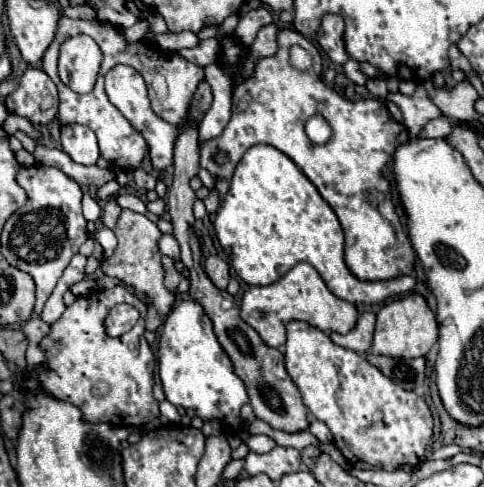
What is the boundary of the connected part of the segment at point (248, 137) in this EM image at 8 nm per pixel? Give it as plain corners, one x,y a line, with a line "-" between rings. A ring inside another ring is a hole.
282,27
280,31
278,31
278,53
274,55
274,57
260,57
258,61
256,61
256,67
254,67
254,71
242,81
242,83
236,83
234,85
234,89
232,89
232,117
230,117
230,121
228,121
228,125
224,127
224,131
218,135
218,137
214,137
214,139
208,139
208,141
202,141
202,167
204,169
208,169
216,179
226,179
226,181
230,181
232,179
232,173
234,173
234,169
236,169
236,165
238,165
238,161
242,159
242,155
252,147
252,145
258,145
258,143
266,143
266,145
272,145
272,147
276,147
278,151
282,151
284,155
288,155
298,167
300,167
300,171
312,181
312,185
318,189
318,193
322,195
322,199
332,207
332,211
336,213
336,217
340,219
340,225
342,225
342,229
344,229
344,235
346,235
346,265
348,265
348,269
358,277
358,279
364,279
364,281
378,281
378,279
394,279
394,277
400,277
400,275
408,275
408,273
412,273
412,269
414,269
414,251
412,251
412,245
410,245
410,241
408,241
407,230
405,225
401,222
399,216
396,213
395,205
392,201
392,193
391,197
389,197
390,185
388,185
388,181
382,177
382,167
392,159
392,153
396,151
396,145
400,145
400,143
404,143
404,141
408,141
408,129
402,125
402,123
398,123
398,121
394,121
392,117
390,117
390,111
388,111
388,107
386,107
386,103
384,101
378,101
378,99
360,99
360,101
348,101
348,99
344,99
344,97
340,97
332,87
328,87
324,81
322,81
322,55
320,55
320,49
312,43
312,41
308,41
304,35
300,35
298,31
294,31
294,29
290,29
290,27
-
292,43
298,43
298,45
302,45
304,49
308,49
310,53
312,53
312,57
314,57
314,71
308,71
308,73
298,73
298,71
294,71
290,65
288,65
288,47
292,45
-
314,115
322,115
328,123
330,123
330,127
332,127
332,137
330,137
330,141
328,143
324,143
324,145
316,145
316,143
312,143
310,139
308,139
308,135
306,135
306,131
304,131
304,125
306,125
306,121
310,119
310,117
314,117
-
216,149
220,149
220,151
226,151
228,153
228,157
230,157
230,161
226,163
226,165
216,165
214,161
212,161
212,153
216,151

